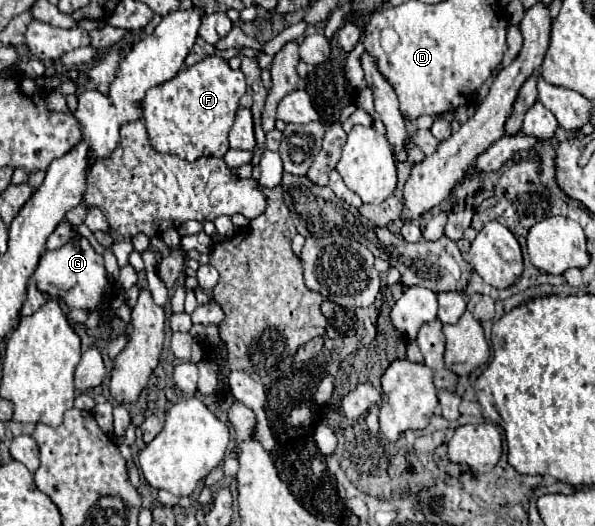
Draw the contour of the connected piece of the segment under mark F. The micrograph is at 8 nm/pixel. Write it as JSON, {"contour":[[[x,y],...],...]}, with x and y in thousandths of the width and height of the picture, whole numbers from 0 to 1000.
{"contour":[[[351,105],[341,116],[301,135],[287,154],[254,165],[240,188],[240,226],[250,253],[250,272],[264,291],[287,291],[311,306],[334,298],[375,298],[385,287],[385,245],[402,207],[402,188],[412,181],[412,143],[405,131],[388,131],[385,116],[368,105]]]}

